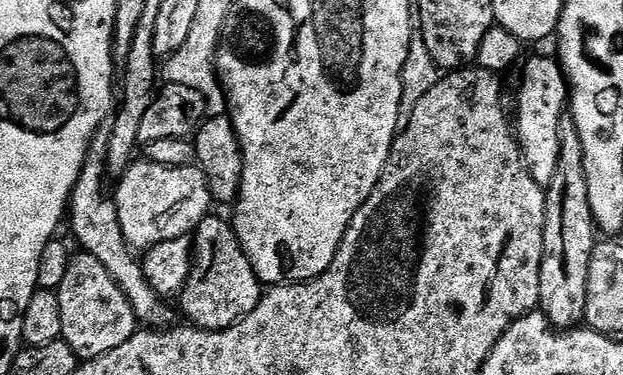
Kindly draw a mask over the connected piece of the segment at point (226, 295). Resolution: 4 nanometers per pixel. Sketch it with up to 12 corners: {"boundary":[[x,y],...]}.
{"boundary":[[208,213],[193,232],[181,296],[188,324],[224,331],[265,287],[234,226]]}

